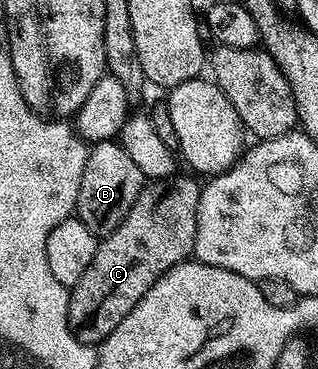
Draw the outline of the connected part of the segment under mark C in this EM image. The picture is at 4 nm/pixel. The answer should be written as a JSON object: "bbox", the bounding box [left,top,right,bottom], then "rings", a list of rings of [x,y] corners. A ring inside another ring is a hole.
{"bbox":[68,175,202,345],"rings":[[[180,175],[149,183],[141,190],[122,226],[97,243],[86,274],[71,285],[68,325],[84,344],[99,345],[112,333],[114,326],[138,306],[142,294],[146,294],[160,276],[195,253],[202,184],[195,175]]]}

